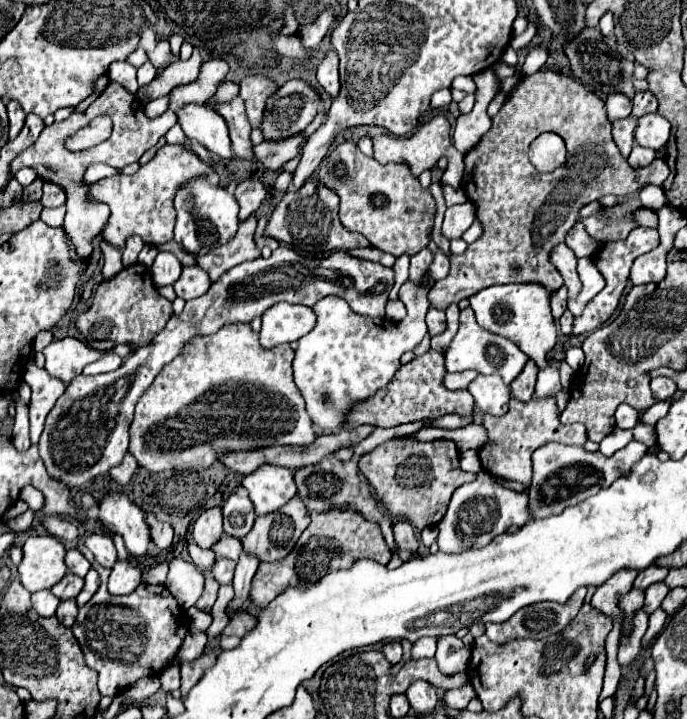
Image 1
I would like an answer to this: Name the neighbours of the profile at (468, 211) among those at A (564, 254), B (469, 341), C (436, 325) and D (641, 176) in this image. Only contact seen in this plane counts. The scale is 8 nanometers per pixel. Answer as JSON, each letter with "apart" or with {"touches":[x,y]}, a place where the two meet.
{"A":"apart","B":"apart","C":"apart","D":{"touches":[474,206]}}

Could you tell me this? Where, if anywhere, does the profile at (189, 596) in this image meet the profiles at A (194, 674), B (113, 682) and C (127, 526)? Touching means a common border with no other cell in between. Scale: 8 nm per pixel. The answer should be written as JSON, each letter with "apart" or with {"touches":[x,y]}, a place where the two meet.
{"A":"apart","B":{"touches":[176,602]},"C":"apart"}

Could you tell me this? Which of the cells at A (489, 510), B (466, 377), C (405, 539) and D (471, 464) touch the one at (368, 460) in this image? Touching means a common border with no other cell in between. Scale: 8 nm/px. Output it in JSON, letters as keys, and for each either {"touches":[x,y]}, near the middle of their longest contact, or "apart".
{"A":{"touches":[451,496]},"B":"apart","C":{"touches":[408,522]},"D":{"touches":[464,469]}}

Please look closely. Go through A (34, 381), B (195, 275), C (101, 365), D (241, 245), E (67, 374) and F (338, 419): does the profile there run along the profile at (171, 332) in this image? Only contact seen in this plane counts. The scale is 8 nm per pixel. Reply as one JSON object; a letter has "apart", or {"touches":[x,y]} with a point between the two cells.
{"A":{"touches":[47,413]},"B":{"touches":[200,295]},"C":{"touches":[105,372]},"D":{"touches":[236,265]},"E":{"touches":[75,377]},"F":{"touches":[348,304]}}

